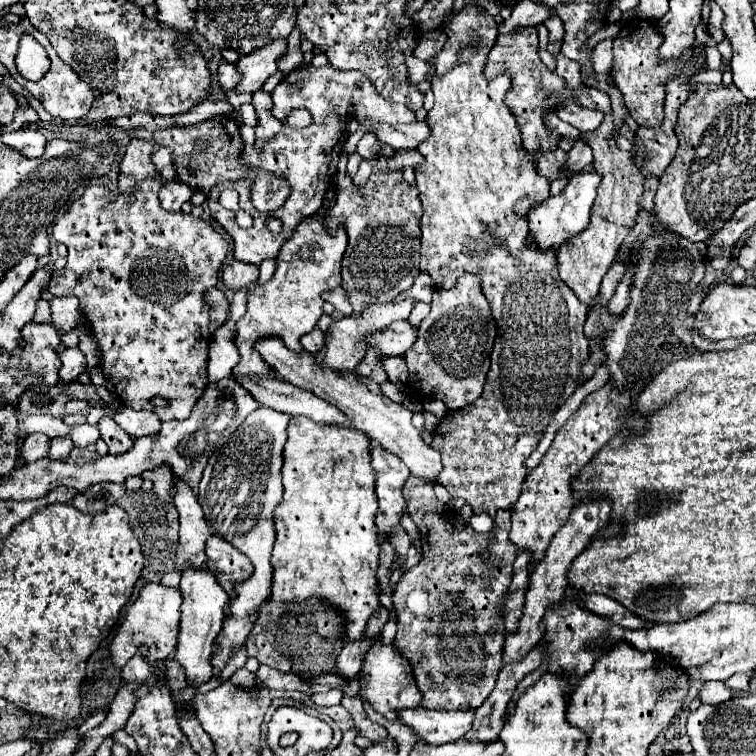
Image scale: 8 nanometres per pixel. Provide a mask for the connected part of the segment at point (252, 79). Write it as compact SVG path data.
M275 40L275 42L269 42L267 46L247 54L247 56L241 56L241 60L237 62L237 70L241 74L241 80L239 84L235 86L237 92L257 92L261 90L263 82L275 74L277 70L277 58L281 54L285 54L285 40Z

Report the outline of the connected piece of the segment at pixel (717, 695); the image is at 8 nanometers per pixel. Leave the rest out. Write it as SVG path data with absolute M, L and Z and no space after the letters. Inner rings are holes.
M705 682L699 698L703 704L717 704L717 702L725 702L735 694L735 690L727 688L723 682Z

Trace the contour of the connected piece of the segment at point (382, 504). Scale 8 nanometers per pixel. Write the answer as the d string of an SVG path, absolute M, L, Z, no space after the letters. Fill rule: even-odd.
M381 446L371 448L371 466L377 472L375 494L379 500L379 510L375 524L379 530L379 546L381 546L387 540L387 536L395 530L395 526L401 524L405 512L401 488L409 478L409 472L407 466L403 466L403 462L395 454L387 452Z

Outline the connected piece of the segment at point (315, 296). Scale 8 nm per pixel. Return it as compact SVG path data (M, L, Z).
M303 220L297 224L293 236L283 244L277 256L277 270L269 282L257 284L247 290L247 312L237 320L235 344L241 352L239 364L233 368L233 376L241 378L247 374L273 374L273 370L263 362L261 354L253 350L259 338L277 336L293 352L303 352L301 336L317 326L323 314L325 300L321 294L331 291L341 284L341 258L347 246L347 232L343 228L337 234L327 234L323 220Z

